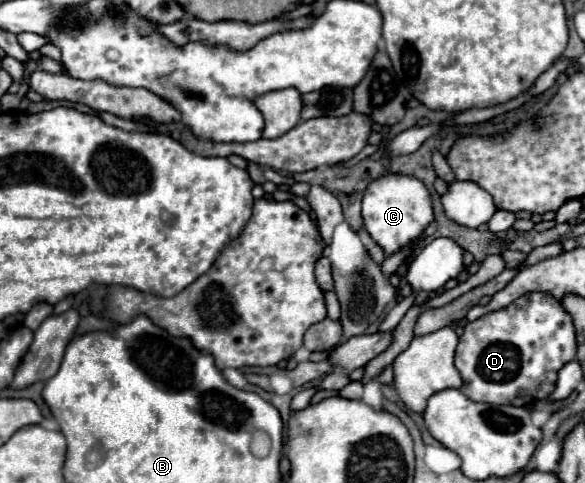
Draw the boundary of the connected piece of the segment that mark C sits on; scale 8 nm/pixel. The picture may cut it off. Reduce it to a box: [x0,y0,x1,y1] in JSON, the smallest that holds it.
[363,175,433,255]

